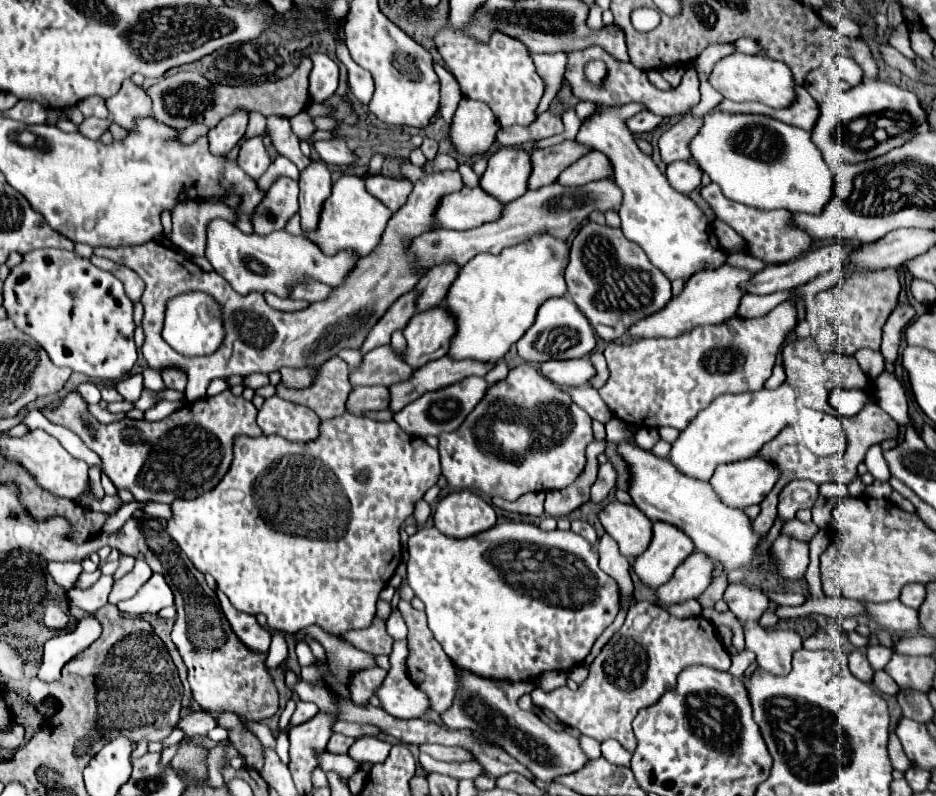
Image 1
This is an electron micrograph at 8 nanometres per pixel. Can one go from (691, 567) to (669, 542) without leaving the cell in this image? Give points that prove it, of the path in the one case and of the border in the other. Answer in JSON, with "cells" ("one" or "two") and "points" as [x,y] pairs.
{"cells":"two","points":[[657,589],[666,584],[672,577],[674,570],[695,549]]}

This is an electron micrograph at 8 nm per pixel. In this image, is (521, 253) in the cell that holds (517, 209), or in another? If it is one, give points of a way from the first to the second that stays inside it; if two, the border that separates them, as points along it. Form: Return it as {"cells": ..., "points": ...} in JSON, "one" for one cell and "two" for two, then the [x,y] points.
{"cells":"two","points":[[482,255],[483,253],[498,255],[503,249],[527,242],[534,238],[534,236],[539,236],[543,233],[550,233],[552,236],[560,238]]}

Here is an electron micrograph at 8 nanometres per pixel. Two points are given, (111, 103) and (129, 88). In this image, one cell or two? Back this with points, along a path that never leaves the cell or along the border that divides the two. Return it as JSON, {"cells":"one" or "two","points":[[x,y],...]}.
{"cells":"one","points":[[120,96]]}

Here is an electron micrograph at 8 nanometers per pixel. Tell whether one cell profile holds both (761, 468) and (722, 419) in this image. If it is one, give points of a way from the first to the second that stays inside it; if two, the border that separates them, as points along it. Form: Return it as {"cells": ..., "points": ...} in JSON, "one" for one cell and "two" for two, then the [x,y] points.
{"cells":"two","points":[[709,481],[710,478],[714,475],[716,468],[720,464],[739,462],[740,460],[747,460],[752,456],[759,455]]}

